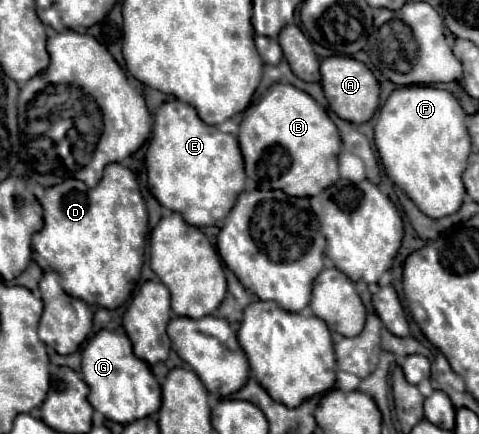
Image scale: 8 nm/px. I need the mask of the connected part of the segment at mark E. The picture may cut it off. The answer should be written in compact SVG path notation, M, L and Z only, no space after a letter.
M167 101L157 109L153 139L147 147L145 165L153 197L163 207L181 213L183 219L195 227L209 227L223 221L235 205L237 195L245 189L245 167L237 137L221 133L217 127L203 123L191 105L181 101Z

